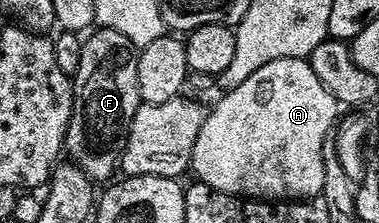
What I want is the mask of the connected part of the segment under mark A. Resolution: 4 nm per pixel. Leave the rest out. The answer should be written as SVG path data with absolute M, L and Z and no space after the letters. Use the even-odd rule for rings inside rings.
M289 57L288 59L272 59L272 63L264 63L260 71L252 71L244 83L235 89L227 89L221 94L223 97L206 114L204 123L200 127L200 135L196 135L196 147L192 147L190 169L197 180L203 185L212 187L221 193L231 193L234 197L245 197L255 201L305 201L313 199L322 192L324 187L324 139L331 136L336 122L340 117L340 106L336 98L316 79L316 71L312 71L309 60L304 57Z

